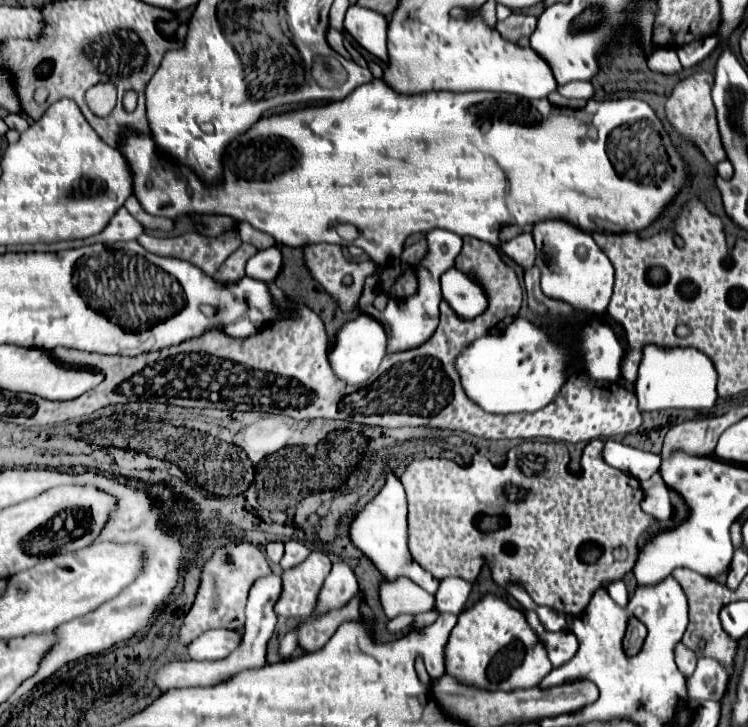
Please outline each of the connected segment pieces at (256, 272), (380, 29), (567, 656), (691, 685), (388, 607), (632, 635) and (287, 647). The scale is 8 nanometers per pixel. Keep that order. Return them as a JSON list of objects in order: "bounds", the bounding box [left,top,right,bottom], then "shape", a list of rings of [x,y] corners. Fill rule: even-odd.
[{"bounds":[247,246,281,282],"shape":[[[271,246],[267,250],[259,250],[247,262],[247,276],[261,280],[261,282],[275,280],[279,270],[281,270],[281,250],[277,246]]]},{"bounds":[345,4,389,62],"shape":[[[353,4],[345,16],[345,30],[373,56],[389,62],[387,52],[387,28],[389,20],[379,12]]]},{"bounds":[525,612,577,668],"shape":[[[525,612],[529,626],[533,628],[533,632],[539,636],[539,640],[545,644],[547,656],[551,660],[551,664],[557,668],[561,664],[567,664],[575,654],[577,654],[577,638],[573,632],[561,630],[561,632],[547,632],[543,628],[543,624],[539,622],[535,612]]]},{"bounds":[687,658,727,700],"shape":[[[703,658],[697,662],[693,676],[687,678],[689,694],[699,694],[701,700],[721,700],[727,690],[727,670],[713,658]]]},{"bounds":[379,578,435,618],"shape":[[[407,578],[381,582],[379,594],[387,618],[395,618],[399,614],[421,614],[435,606],[435,598]]]},{"bounds":[623,617,647,656],"shape":[[[631,617],[623,639],[625,653],[629,656],[636,655],[642,648],[646,635],[647,629],[645,625],[635,617]]]},{"bounds":[279,628,299,660],"shape":[[[293,628],[291,632],[287,632],[287,634],[281,638],[281,646],[279,646],[279,656],[281,656],[281,660],[291,658],[297,648],[299,648],[299,628]]]}]

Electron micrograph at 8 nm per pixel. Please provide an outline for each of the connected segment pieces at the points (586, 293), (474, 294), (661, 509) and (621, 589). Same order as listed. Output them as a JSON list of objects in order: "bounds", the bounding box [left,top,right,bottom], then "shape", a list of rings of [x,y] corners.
[{"bounds":[533,220,613,318],"shape":[[[543,220],[533,228],[533,238],[537,244],[537,266],[541,270],[541,290],[547,298],[571,304],[575,310],[589,318],[603,316],[613,293],[613,265],[603,250],[591,240],[591,234],[569,224],[567,220]]]},{"bounds":[441,268,487,320],"shape":[[[449,268],[441,276],[441,290],[443,298],[463,320],[477,318],[487,308],[487,296],[481,290],[481,286],[457,268]]]},{"bounds":[641,482,671,520],"shape":[[[655,482],[655,484],[647,486],[641,508],[657,520],[667,520],[671,516],[669,488],[663,482]]]},{"bounds":[607,580,629,608],"shape":[[[617,580],[617,582],[609,584],[609,586],[607,586],[607,592],[609,592],[609,596],[611,596],[621,608],[629,602],[629,592],[627,592],[627,586],[625,586],[623,580]]]}]

